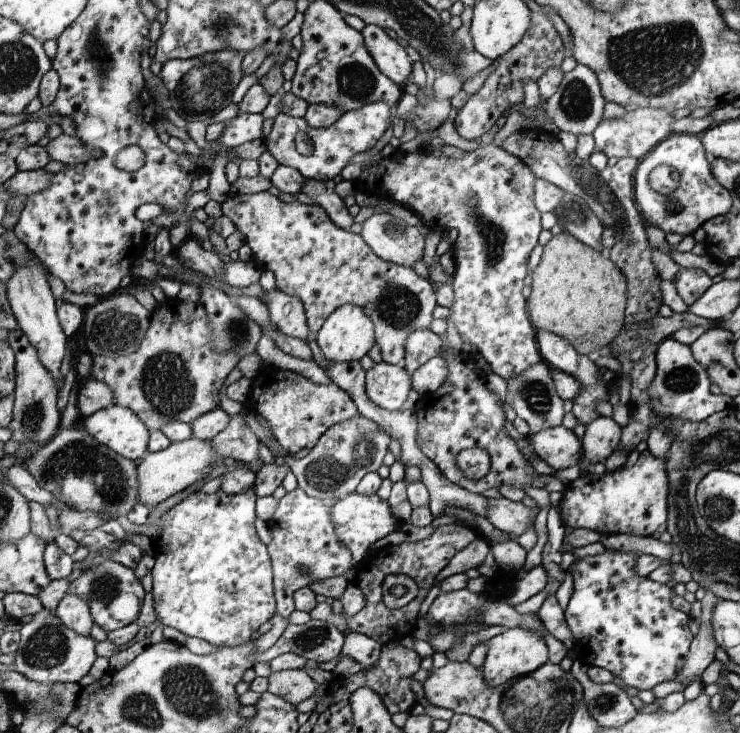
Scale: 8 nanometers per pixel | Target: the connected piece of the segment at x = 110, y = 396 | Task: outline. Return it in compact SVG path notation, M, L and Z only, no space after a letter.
M88 381L78 392L77 404L81 418L88 418L104 408L115 405L115 393L105 383Z

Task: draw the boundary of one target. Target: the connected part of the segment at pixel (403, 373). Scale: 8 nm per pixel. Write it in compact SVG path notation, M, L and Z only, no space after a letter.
M380 362L365 374L365 392L380 409L398 411L409 399L412 378L404 365Z

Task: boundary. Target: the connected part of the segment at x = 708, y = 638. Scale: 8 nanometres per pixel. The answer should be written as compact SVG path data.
M710 594L709 597L704 597L701 601L702 616L700 616L698 636L693 638L686 663L679 671L677 678L674 678L676 682L681 682L684 686L688 686L694 680L700 680L706 668L716 661L715 654L718 646L715 642L711 619L719 600L720 598Z

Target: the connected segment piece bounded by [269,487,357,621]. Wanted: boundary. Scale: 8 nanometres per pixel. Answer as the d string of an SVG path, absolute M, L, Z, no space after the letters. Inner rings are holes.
M299 487L278 502L273 519L269 521L272 540L269 544L274 568L278 615L289 620L295 611L294 592L310 587L318 580L340 577L357 564L349 549L337 540L330 519L330 510L336 501L307 496Z

